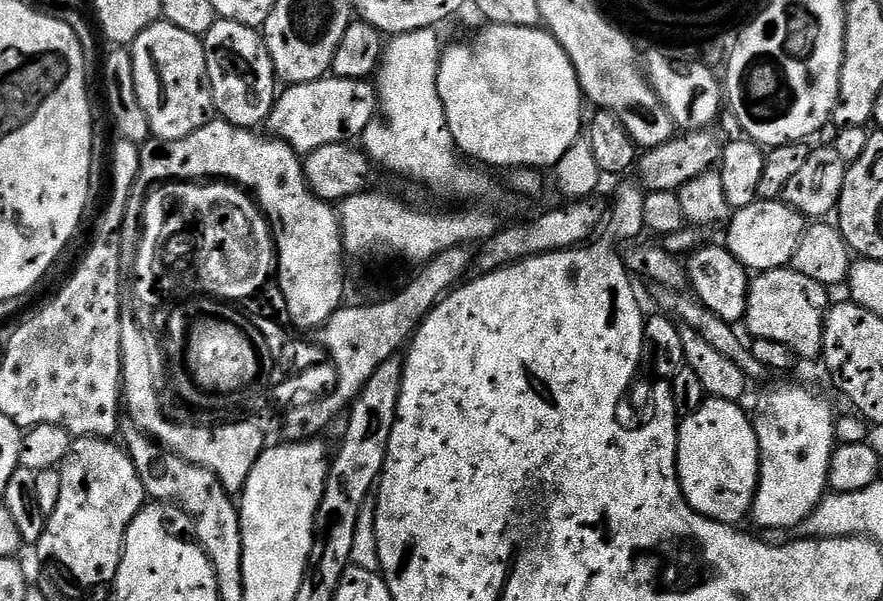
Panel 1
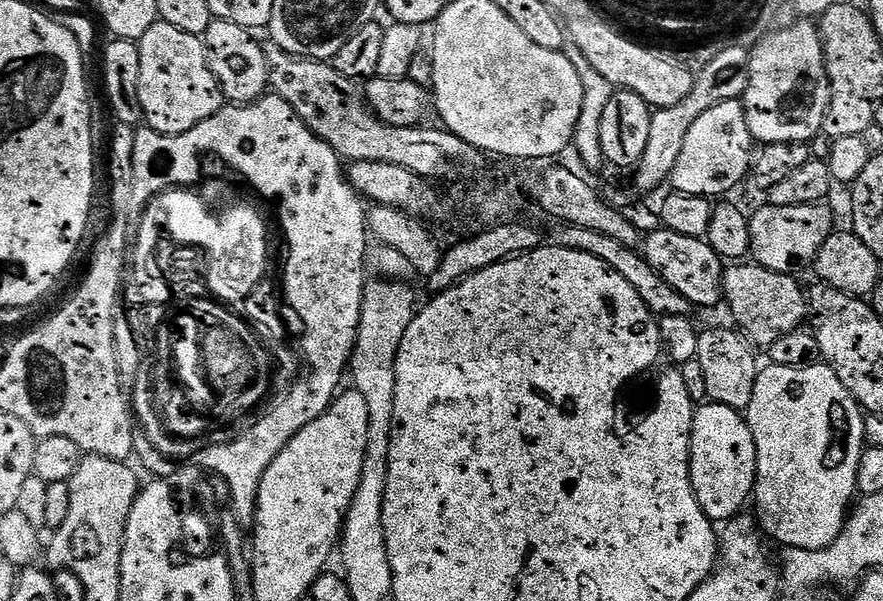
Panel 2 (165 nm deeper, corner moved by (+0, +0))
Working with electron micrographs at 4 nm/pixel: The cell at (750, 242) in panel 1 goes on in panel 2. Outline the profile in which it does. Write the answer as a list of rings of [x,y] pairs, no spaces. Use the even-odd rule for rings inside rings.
[[[765,203],[755,213],[751,213],[750,253],[755,263],[761,264],[766,270],[774,270],[778,274],[800,274],[804,267],[815,265],[818,250],[822,250],[822,242],[830,238],[834,231],[832,212],[827,203],[803,204],[802,206],[774,206]]]

